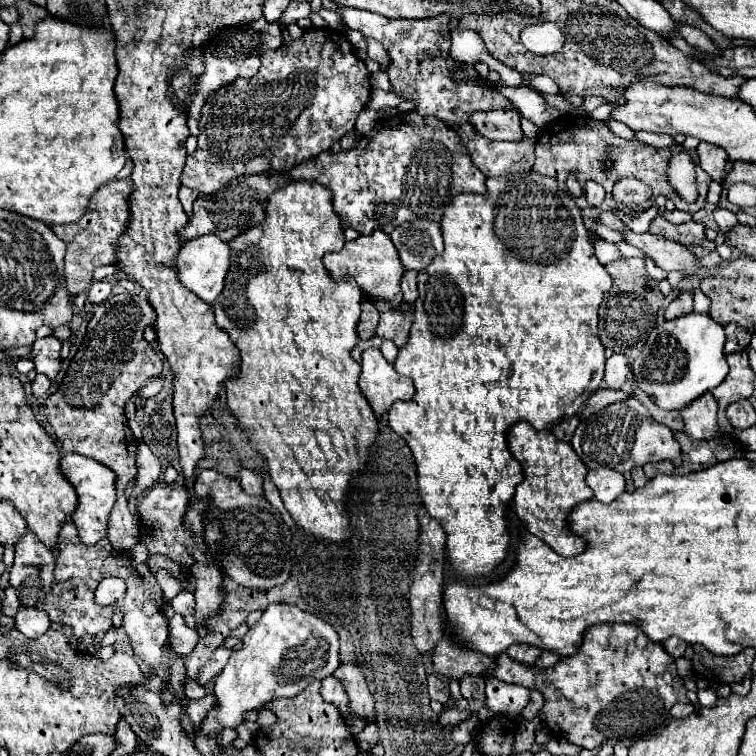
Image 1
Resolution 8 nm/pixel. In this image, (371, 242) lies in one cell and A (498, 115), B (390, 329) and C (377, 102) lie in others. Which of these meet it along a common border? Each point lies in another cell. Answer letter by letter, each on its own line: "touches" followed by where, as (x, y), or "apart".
A: apart
B: touches (389, 303)
C: apart

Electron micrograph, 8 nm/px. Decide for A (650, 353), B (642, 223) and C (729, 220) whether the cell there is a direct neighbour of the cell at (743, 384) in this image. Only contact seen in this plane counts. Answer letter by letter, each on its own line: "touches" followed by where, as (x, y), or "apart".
A: touches (726, 373)
B: apart
C: apart

